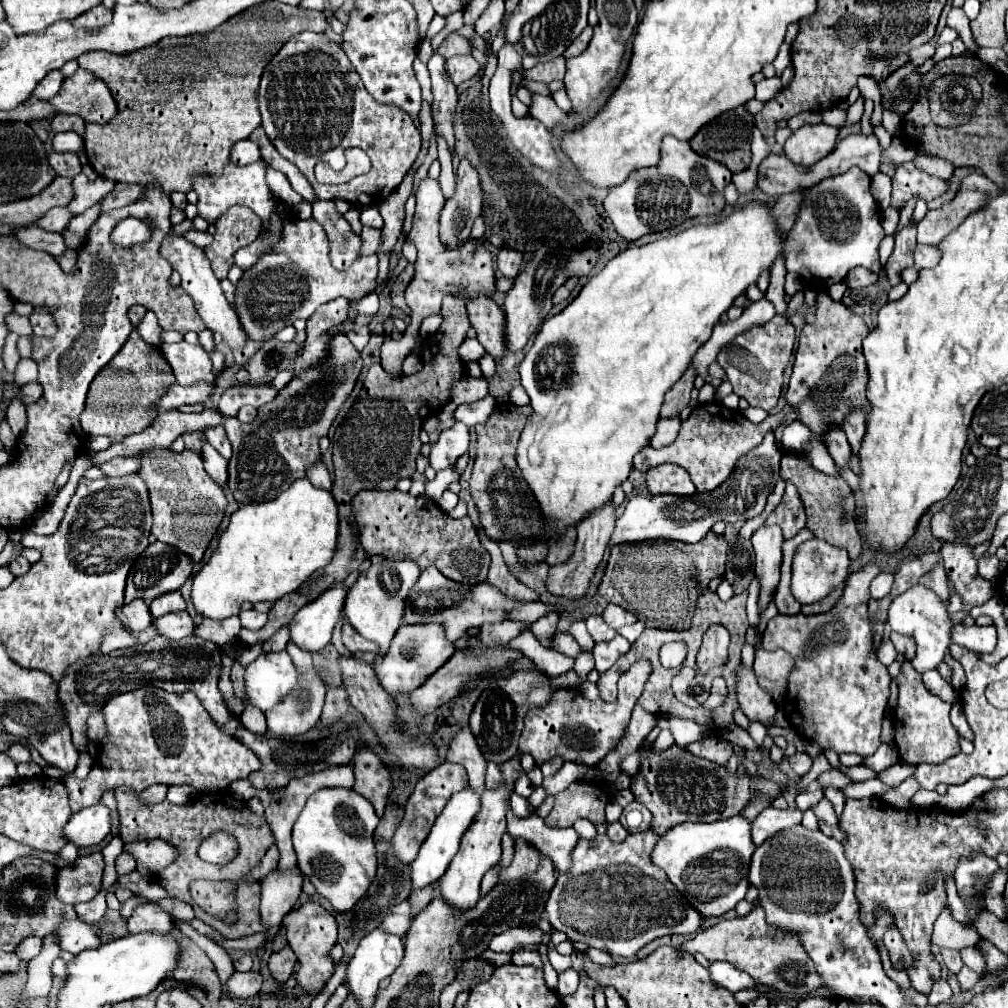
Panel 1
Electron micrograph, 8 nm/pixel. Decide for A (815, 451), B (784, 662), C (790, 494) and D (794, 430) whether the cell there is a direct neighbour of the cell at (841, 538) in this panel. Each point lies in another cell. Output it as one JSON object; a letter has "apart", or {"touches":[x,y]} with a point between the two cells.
{"A":{"touches":[824,473]},"B":"apart","C":{"touches":[800,499]},"D":{"touches":[793,453]}}

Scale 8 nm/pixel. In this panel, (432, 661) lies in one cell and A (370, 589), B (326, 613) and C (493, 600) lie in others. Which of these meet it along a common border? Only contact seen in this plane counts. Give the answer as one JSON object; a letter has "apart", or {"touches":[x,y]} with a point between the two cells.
{"A":{"touches":[390,643]},"B":"apart","C":{"touches":[430,622]}}

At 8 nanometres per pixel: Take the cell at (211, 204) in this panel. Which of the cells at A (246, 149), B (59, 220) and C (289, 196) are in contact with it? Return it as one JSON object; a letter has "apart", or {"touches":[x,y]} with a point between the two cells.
{"A":{"touches":[244,164]},"B":"apart","C":{"touches":[270,187]}}

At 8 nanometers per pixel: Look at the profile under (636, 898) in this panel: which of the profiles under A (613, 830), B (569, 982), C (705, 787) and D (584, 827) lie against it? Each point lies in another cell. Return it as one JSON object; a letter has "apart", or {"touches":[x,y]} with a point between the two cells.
{"A":{"touches":[615,841]},"B":"apart","C":{"touches":[655,831]},"D":{"touches":[589,838]}}

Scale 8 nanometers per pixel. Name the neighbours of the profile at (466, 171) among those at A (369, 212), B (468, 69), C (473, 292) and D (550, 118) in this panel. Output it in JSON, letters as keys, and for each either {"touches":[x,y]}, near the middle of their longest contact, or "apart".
{"A":"apart","B":"apart","C":{"touches":[439,231]},"D":"apart"}

